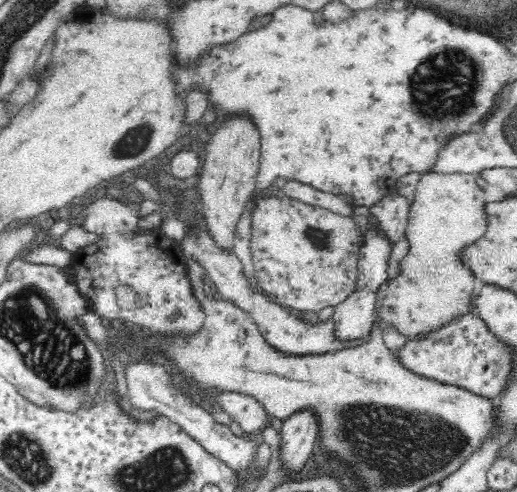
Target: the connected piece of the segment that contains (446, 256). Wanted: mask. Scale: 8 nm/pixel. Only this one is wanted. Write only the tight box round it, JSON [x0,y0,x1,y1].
[374,170,488,340]

